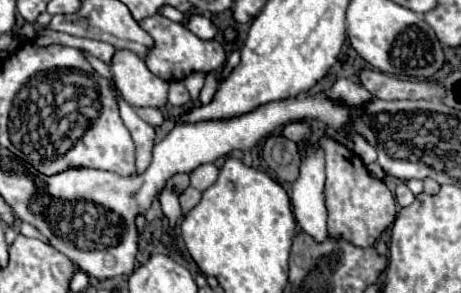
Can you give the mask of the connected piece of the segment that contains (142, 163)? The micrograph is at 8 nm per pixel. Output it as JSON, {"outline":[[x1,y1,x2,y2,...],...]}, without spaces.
{"outline":[[116,95,118,107,120,107,120,117,126,125,126,129,130,131,134,143,136,143,136,173,144,173,150,165,152,159,152,147,154,147,154,127,150,127,148,123,144,123,136,111,120,97]]}

